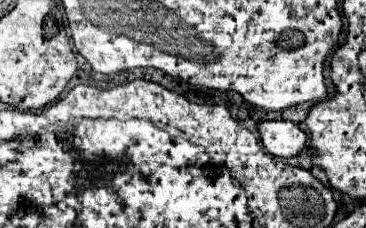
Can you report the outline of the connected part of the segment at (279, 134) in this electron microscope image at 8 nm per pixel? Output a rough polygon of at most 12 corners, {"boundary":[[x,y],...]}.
{"boundary":[[262,121],[266,151],[290,159],[310,149],[292,121]]}

